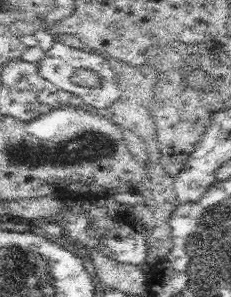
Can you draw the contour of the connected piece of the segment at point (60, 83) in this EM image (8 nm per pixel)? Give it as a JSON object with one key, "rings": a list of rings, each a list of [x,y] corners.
{"rings":[[[53,44],[55,48],[51,47],[47,52],[45,52],[44,57],[40,60],[38,71],[40,76],[51,83],[57,90],[64,90],[76,95],[79,93],[79,97],[83,96],[84,89],[91,89],[87,87],[82,87],[75,85],[71,80],[61,80],[67,72],[67,46],[62,44]]]}

